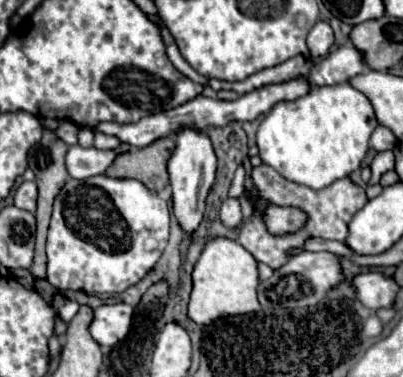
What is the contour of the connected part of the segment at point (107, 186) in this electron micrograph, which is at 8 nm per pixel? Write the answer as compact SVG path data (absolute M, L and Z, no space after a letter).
M105 174L99 176L91 176L87 180L67 180L65 186L61 188L61 192L55 198L53 204L53 216L51 216L51 224L49 224L49 236L47 236L47 280L61 290L83 290L87 294L115 294L115 292L123 292L129 286L137 284L153 266L155 262L161 258L165 246L169 240L169 210L167 210L167 202L161 200L153 190L149 190L145 184L141 184L139 180L129 180L129 178L109 178Z

